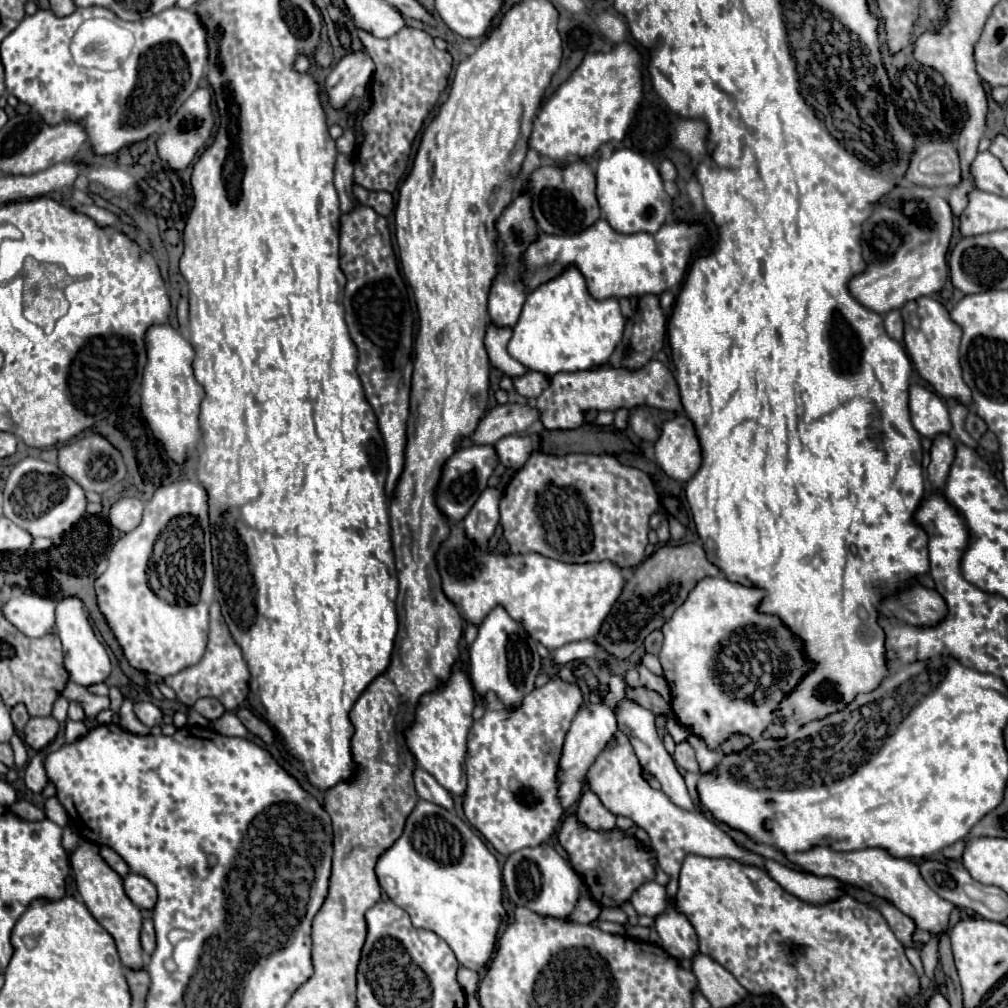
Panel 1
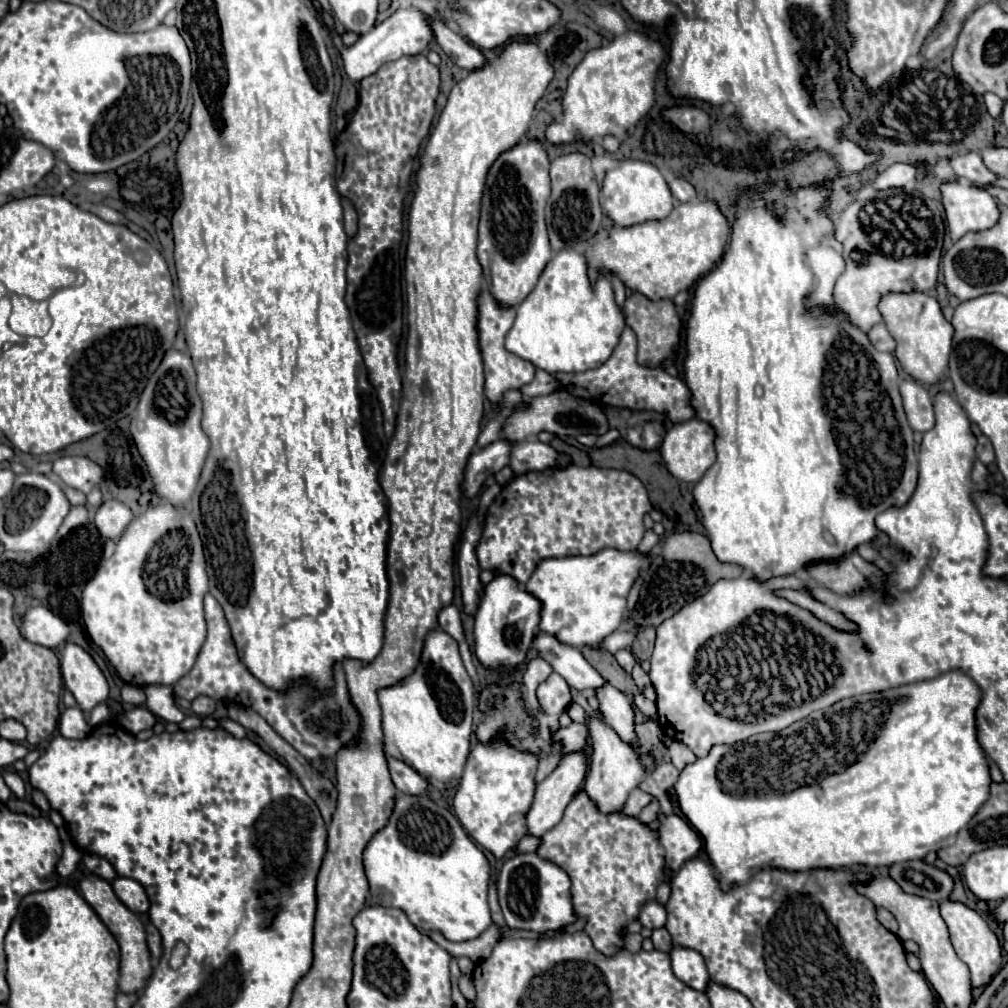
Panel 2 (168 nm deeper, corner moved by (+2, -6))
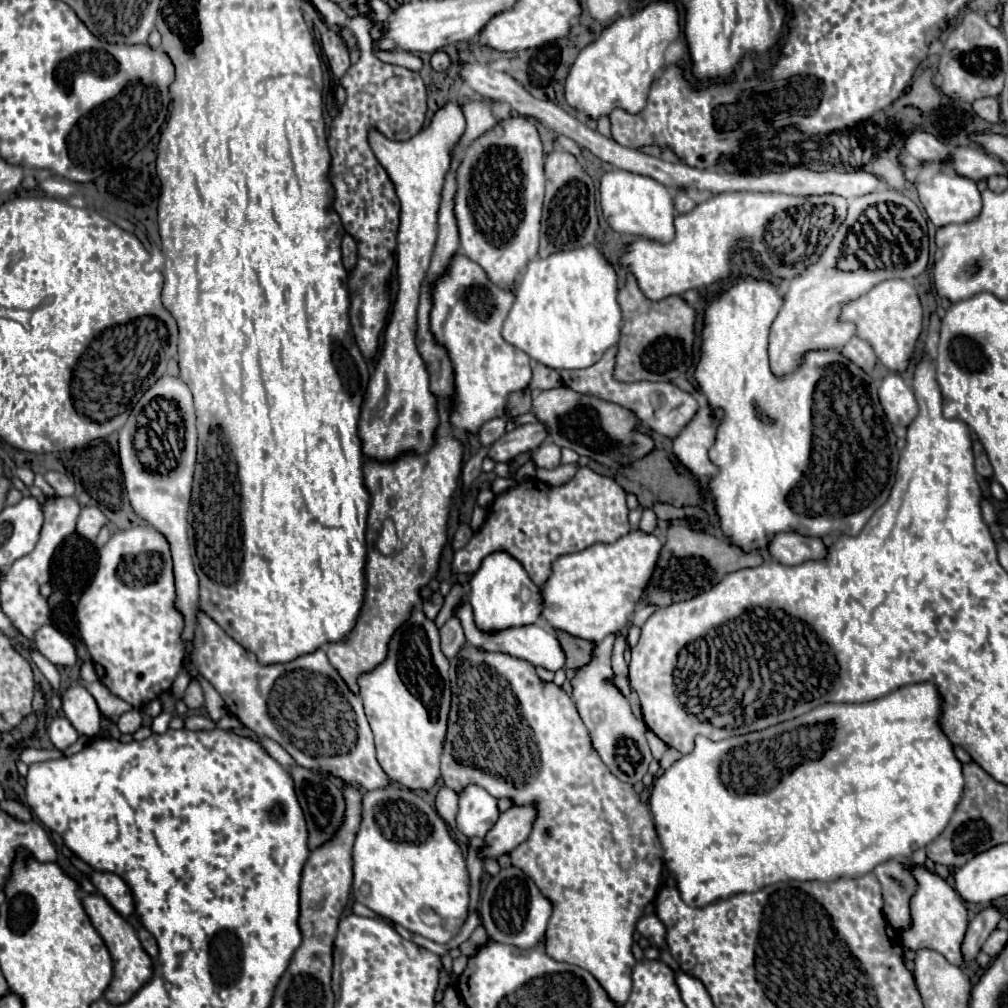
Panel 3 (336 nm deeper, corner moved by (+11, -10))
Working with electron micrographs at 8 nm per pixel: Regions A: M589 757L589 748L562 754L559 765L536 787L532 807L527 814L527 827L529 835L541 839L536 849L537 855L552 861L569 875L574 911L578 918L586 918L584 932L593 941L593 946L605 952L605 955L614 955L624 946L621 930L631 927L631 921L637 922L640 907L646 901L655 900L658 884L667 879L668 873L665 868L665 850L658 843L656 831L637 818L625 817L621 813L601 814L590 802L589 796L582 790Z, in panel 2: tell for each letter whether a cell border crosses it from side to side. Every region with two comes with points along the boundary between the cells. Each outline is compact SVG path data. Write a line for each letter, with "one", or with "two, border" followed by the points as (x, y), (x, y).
A: two, border (581, 789), (564, 808), (561, 818), (540, 838)

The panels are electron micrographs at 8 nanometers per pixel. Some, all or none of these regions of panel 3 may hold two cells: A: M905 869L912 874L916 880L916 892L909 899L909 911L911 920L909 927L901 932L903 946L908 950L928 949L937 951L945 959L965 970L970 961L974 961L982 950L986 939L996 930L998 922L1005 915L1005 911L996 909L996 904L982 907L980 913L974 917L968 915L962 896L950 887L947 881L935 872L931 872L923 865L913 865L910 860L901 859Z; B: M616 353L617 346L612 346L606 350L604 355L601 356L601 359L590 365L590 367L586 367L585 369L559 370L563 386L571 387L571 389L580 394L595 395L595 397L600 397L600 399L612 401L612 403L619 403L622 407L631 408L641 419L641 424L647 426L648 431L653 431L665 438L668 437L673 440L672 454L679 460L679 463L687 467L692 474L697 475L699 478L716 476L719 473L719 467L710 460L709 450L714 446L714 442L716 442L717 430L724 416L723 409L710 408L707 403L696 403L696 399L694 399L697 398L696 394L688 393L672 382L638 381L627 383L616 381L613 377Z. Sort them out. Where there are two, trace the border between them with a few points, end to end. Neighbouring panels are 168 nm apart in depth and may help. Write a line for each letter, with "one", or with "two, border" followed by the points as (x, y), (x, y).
A: two, border (970, 916), (960, 943), (962, 962), (959, 966)
B: two, border (701, 404), (695, 415), (672, 439)

